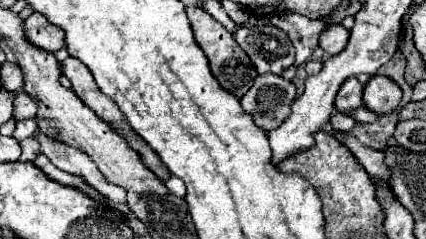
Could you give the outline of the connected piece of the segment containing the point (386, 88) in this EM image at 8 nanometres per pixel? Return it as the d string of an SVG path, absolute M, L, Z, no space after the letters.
M371 77L371 81L363 89L363 103L369 111L383 115L397 109L401 101L401 89L389 77Z

